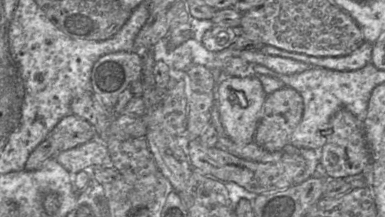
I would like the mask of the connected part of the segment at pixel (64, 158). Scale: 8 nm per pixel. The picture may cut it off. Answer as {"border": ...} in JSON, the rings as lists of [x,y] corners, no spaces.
{"border":[[[95,137],[84,144],[58,152],[54,157],[65,169],[72,173],[90,171],[95,167],[114,167],[106,139]]]}

